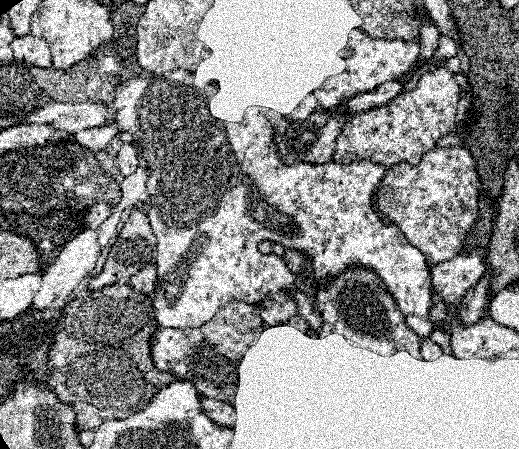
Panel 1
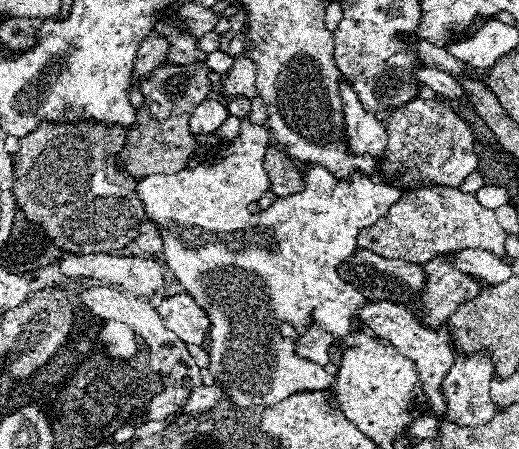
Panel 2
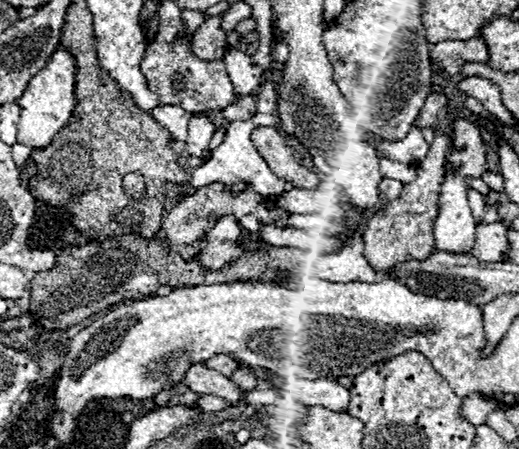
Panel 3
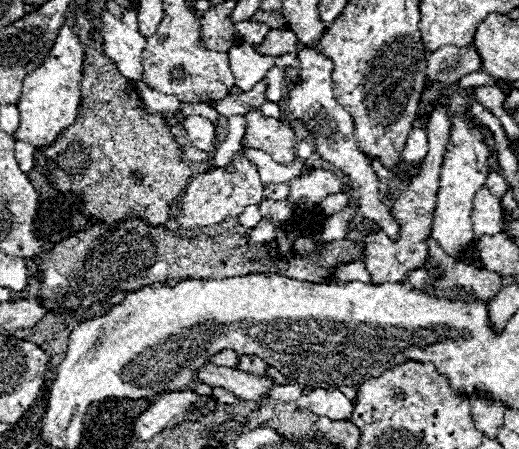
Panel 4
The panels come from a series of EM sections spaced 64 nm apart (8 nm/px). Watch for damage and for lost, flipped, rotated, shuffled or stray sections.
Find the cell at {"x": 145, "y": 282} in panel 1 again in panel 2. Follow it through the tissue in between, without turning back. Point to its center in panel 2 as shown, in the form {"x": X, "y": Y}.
{"x": 149, "y": 240}

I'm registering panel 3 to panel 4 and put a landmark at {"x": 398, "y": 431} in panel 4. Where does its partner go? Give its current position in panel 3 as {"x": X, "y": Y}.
{"x": 400, "y": 425}

